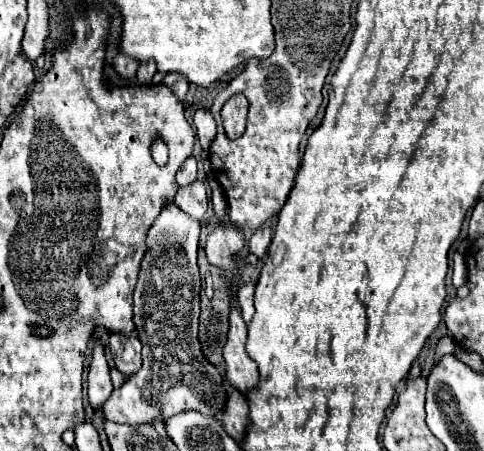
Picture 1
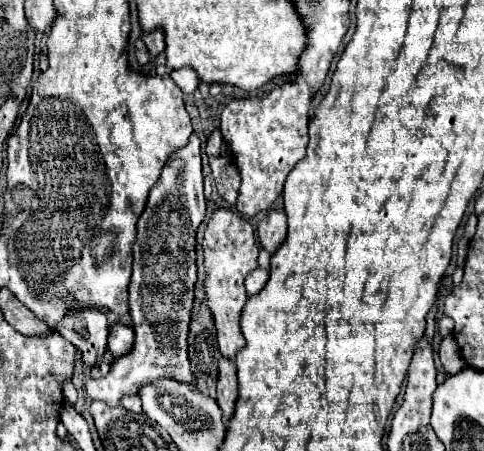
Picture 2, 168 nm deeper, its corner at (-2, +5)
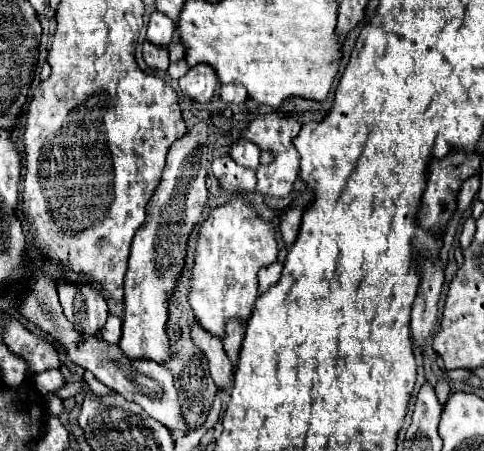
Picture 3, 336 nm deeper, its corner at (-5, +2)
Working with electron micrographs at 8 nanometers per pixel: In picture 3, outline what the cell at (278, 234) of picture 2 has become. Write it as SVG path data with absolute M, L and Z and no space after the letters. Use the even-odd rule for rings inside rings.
M288 207L284 213L280 213L280 237L286 247L290 247L298 235L302 219L302 207Z

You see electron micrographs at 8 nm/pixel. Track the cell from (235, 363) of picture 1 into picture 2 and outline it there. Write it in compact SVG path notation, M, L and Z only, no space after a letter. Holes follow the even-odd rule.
M219 208L211 214L205 236L203 236L203 264L205 264L205 300L207 308L213 316L215 328L217 328L217 342L219 350L225 358L235 358L235 354L245 346L245 338L239 328L241 310L247 300L247 292L243 286L245 276L257 268L257 256L259 256L259 244L255 240L255 230L251 222L247 222L243 216Z

